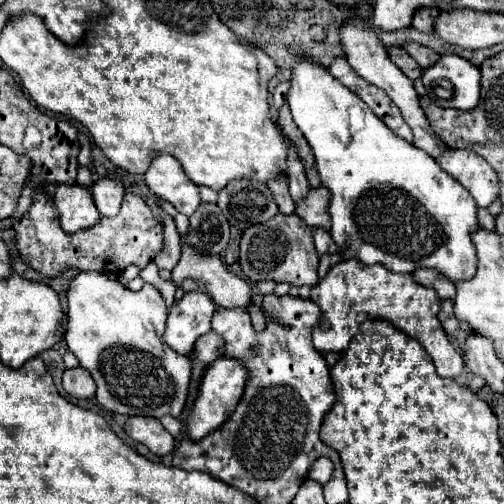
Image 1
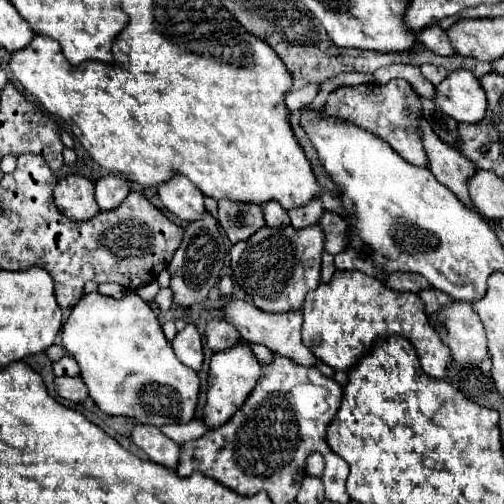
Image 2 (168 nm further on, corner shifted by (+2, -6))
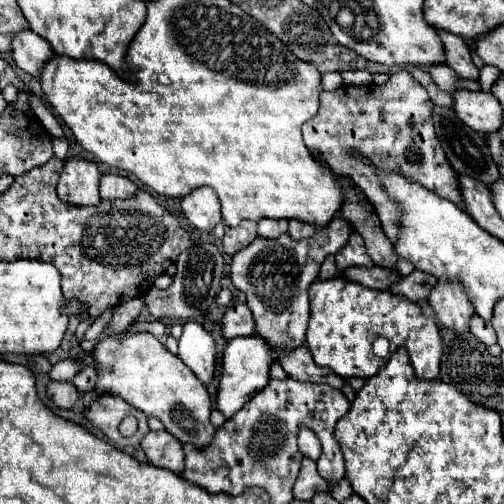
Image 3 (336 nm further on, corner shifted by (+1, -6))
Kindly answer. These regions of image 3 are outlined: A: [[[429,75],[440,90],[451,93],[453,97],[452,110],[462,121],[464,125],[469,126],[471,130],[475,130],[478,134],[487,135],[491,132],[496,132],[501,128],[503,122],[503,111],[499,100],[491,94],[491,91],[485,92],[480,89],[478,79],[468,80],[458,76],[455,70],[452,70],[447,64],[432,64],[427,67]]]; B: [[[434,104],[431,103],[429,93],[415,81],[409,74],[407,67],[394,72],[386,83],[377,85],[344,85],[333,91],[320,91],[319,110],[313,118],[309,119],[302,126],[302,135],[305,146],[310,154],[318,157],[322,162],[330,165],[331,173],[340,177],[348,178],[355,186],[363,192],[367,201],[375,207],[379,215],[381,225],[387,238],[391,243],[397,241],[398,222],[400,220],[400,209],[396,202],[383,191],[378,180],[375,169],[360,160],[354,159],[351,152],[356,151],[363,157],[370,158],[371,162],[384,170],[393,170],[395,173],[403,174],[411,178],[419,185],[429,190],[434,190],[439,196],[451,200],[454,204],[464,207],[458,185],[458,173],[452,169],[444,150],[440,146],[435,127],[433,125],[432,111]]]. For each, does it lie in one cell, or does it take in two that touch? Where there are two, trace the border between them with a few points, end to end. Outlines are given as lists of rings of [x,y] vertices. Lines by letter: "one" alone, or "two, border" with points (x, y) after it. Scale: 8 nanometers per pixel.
A: two, border (480, 89), (460, 87), (451, 93)
B: one

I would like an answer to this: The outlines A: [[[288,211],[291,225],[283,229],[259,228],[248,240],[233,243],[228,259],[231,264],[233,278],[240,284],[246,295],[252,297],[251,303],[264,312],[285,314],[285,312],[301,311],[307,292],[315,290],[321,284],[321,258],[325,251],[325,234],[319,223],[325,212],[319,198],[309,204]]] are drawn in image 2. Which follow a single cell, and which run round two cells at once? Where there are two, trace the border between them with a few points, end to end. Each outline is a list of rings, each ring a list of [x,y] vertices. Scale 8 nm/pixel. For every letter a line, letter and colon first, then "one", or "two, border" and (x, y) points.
A: two, border (290, 225), (296, 229), (309, 225), (318, 225)

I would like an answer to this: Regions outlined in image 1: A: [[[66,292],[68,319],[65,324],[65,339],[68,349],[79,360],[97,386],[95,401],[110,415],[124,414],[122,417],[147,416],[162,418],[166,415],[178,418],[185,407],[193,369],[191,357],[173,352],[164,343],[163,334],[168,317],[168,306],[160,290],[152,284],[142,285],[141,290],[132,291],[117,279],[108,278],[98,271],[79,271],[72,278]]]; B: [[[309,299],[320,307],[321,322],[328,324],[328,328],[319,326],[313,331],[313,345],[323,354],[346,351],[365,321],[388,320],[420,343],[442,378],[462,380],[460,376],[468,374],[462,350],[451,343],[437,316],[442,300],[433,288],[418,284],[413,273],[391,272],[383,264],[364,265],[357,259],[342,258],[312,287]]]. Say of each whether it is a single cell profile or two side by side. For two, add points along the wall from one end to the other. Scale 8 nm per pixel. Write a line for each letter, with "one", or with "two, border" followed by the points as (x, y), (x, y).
A: one
B: one

